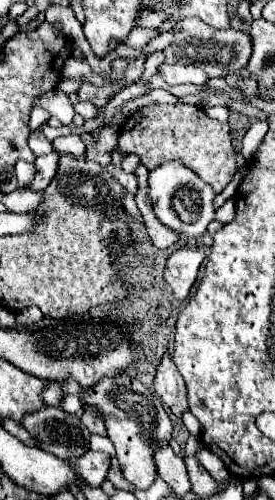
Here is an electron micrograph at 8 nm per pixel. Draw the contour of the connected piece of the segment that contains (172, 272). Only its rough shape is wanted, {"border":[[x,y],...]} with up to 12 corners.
{"border":[[181,248],[169,256],[165,280],[177,300],[197,280],[203,250]]}

